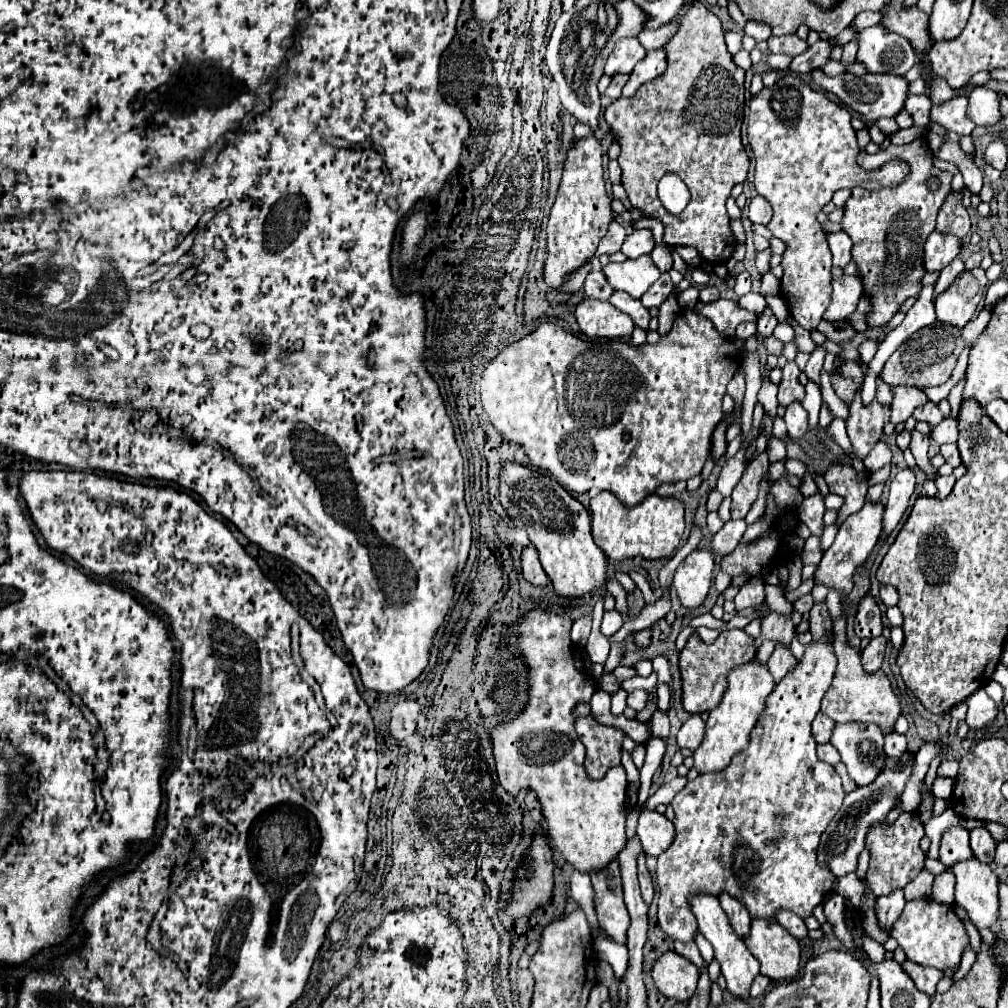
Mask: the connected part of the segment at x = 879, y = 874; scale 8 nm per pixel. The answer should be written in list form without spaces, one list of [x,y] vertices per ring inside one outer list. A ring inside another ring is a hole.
[[[918,812],[902,814],[890,828],[882,822],[872,826],[866,838],[866,848],[870,848],[870,868],[866,872],[866,880],[876,896],[884,896],[892,890],[904,888],[918,872],[922,872],[926,854],[920,848],[920,838],[924,836],[924,826],[920,822]]]

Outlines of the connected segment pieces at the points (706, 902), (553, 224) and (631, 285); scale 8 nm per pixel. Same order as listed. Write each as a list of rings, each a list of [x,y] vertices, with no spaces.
[[[694,896],[692,898],[692,912],[698,920],[698,928],[700,928],[700,934],[714,946],[714,958],[720,962],[720,968],[722,968],[722,974],[728,982],[726,990],[734,996],[734,998],[742,998],[746,1000],[750,996],[750,986],[754,982],[754,978],[760,974],[760,964],[756,962],[756,958],[750,954],[750,950],[746,948],[746,944],[736,938],[730,922],[728,922],[728,916],[724,914],[724,910],[720,908],[720,902],[716,896]]]
[[[592,134],[576,140],[574,146],[568,150],[562,182],[546,228],[548,256],[544,264],[544,280],[550,288],[558,288],[568,272],[580,268],[588,258],[594,256],[598,242],[604,238],[610,222],[614,220],[610,206],[612,200],[606,194],[602,178],[602,154],[602,144]]]
[[[640,256],[622,264],[608,264],[602,272],[614,290],[628,292],[632,298],[640,298],[660,278],[660,270],[650,256]]]

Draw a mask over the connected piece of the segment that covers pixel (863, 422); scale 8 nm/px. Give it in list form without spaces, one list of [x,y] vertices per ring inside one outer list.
[[[862,386],[854,392],[852,402],[848,404],[850,416],[846,418],[848,438],[852,442],[852,450],[858,460],[864,460],[868,452],[880,442],[884,426],[890,422],[890,406],[880,404],[878,400],[864,404],[860,398]]]

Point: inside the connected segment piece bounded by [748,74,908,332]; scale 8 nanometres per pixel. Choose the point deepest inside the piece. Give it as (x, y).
(803, 141)

